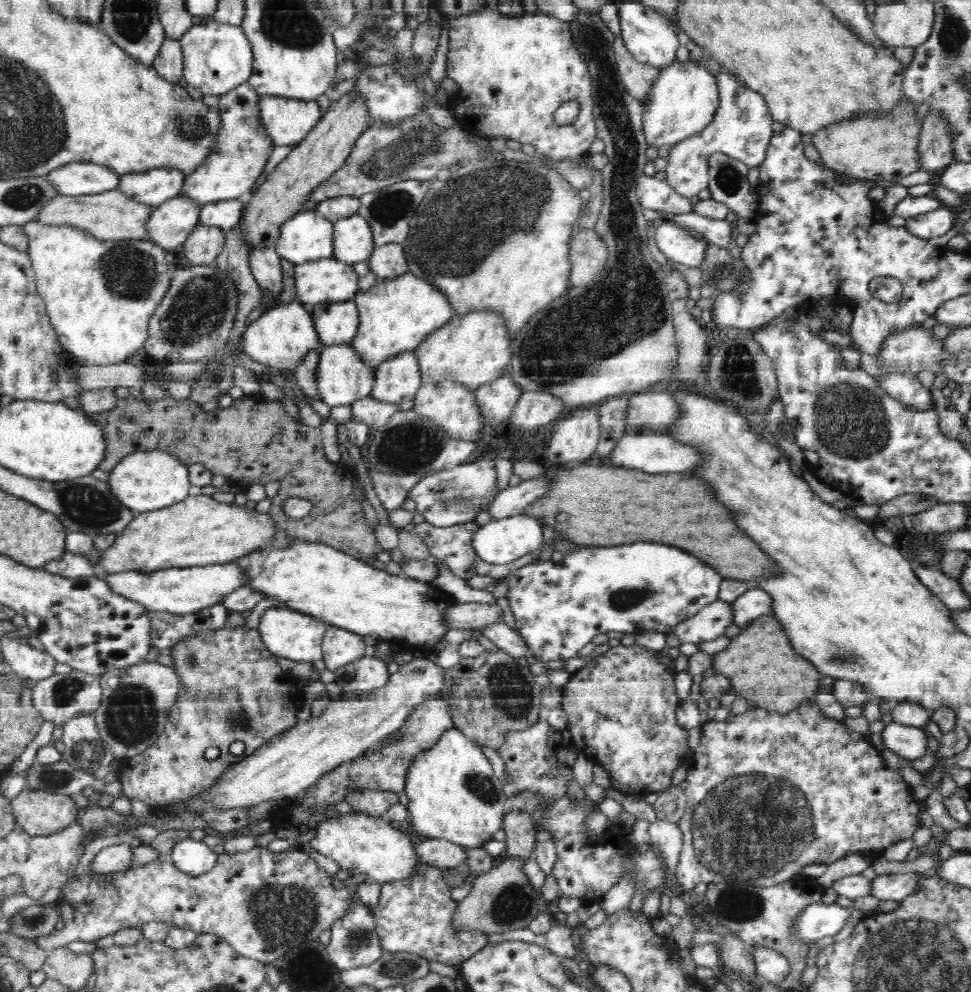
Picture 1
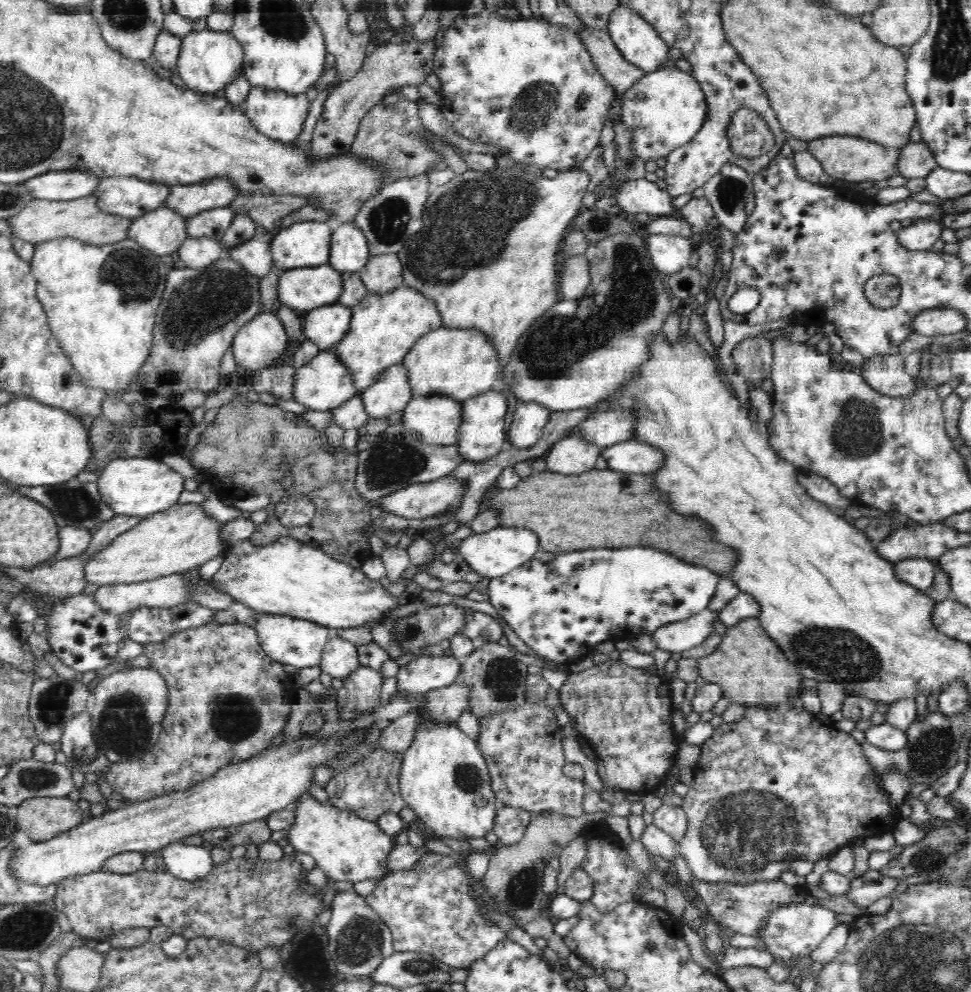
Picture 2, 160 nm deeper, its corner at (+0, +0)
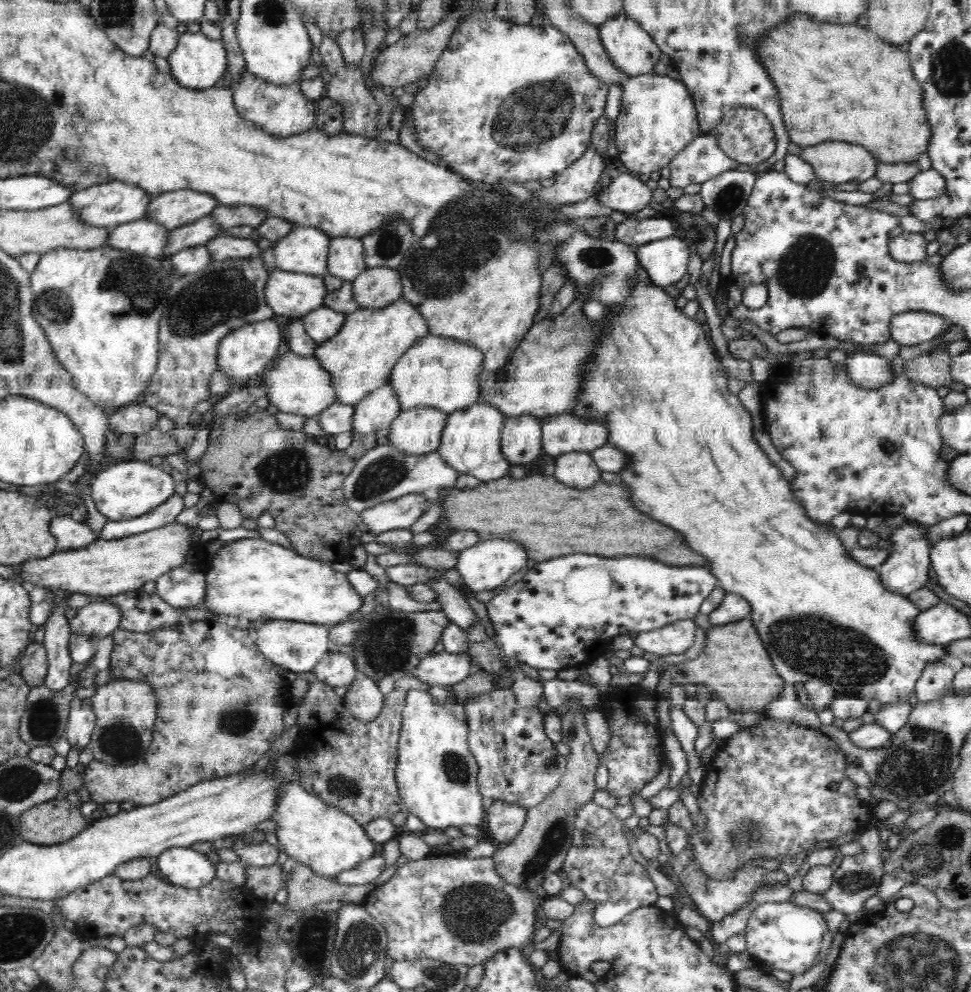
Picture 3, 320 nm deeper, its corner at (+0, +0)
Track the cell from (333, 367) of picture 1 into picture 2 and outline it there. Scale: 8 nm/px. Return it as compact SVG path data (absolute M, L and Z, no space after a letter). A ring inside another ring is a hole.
M333 349L321 350L309 361L302 368L295 370L293 399L296 402L300 402L302 406L306 406L310 410L330 411L358 394L352 370L348 369L348 366L344 366L343 361L339 359L339 356L337 356Z

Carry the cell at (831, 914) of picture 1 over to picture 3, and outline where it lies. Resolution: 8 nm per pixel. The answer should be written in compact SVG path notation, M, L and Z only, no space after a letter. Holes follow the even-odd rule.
M768 902L753 910L745 927L746 950L771 969L790 972L800 976L810 970L816 956L820 954L822 937L828 931L826 921L814 909L798 906L793 902Z

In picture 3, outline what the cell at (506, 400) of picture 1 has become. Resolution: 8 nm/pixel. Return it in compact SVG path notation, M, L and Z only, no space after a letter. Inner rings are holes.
M476 402L448 415L447 426L443 430L437 452L460 474L476 476L482 482L506 477L512 465L501 452L501 432L506 417L495 405Z

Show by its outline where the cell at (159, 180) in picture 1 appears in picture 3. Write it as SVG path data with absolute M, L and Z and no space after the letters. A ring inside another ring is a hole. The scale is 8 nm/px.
M114 180L108 181L106 184L96 184L90 188L75 191L67 203L74 205L75 211L79 212L84 224L90 224L94 228L114 228L144 218L148 203L151 202L152 198L154 196L140 188L139 185Z

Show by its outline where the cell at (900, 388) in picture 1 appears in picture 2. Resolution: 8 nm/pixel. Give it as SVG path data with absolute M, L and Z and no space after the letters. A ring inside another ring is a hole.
M882 355L863 360L862 372L868 385L880 394L894 398L912 395L915 392L917 378L905 372L905 356Z

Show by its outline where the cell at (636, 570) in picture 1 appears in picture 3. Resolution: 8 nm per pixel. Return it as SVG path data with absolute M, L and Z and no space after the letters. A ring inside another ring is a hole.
M572 554L536 563L523 579L486 598L485 606L495 632L493 641L508 659L519 660L538 670L559 671L566 668L564 660L570 662L570 656L582 660L584 648L594 649L614 636L648 632L679 620L693 619L718 584L706 566L668 565L648 556L600 558L592 554Z

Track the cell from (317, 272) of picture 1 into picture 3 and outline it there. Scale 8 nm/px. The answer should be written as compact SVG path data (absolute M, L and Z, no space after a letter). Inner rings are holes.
M276 269L270 273L265 290L268 307L281 320L302 318L312 310L324 307L322 302L328 293L323 280L322 275Z

